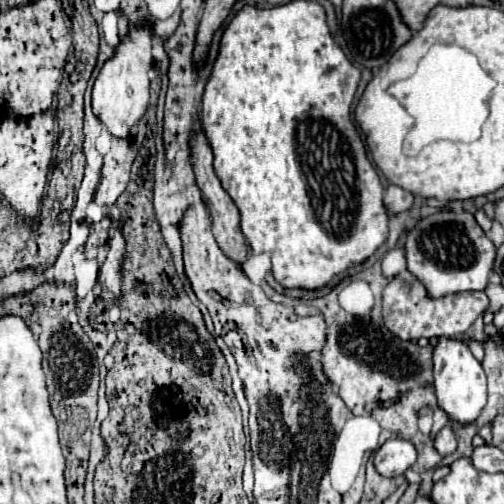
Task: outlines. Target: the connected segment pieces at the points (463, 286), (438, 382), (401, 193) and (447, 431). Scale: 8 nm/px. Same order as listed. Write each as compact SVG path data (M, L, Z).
M444 208L418 222L406 236L406 260L408 270L426 286L430 298L444 298L446 294L484 290L488 274L496 258L496 246L478 226L470 212L454 212Z
M440 338L434 350L434 386L440 410L458 424L474 422L486 406L486 374L470 348L456 338Z
M394 184L388 186L386 194L384 194L384 206L388 210L388 214L400 214L400 212L406 212L410 210L410 206L414 204L414 196Z
M446 424L446 426L434 436L434 448L438 450L440 456L452 454L452 452L456 450L456 444L458 444L458 442L456 442L456 436L454 436L450 424Z

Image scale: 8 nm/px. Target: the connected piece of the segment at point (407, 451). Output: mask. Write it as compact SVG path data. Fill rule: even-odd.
M402 438L386 440L374 454L374 468L380 476L394 478L404 474L416 462L416 448Z

